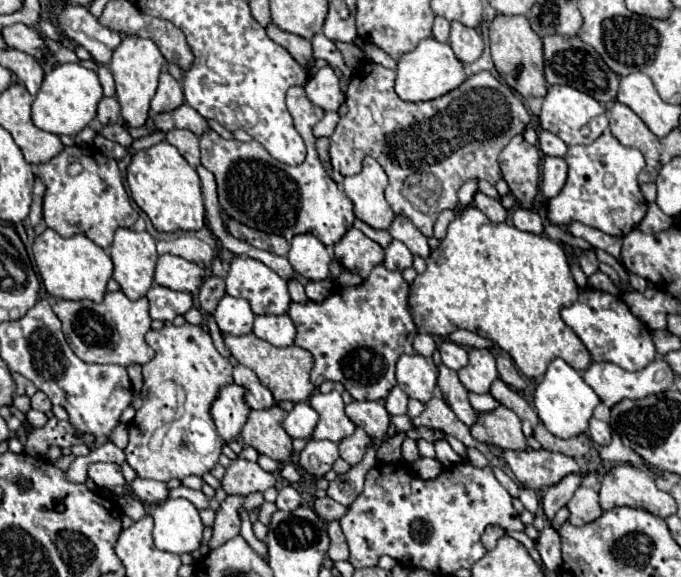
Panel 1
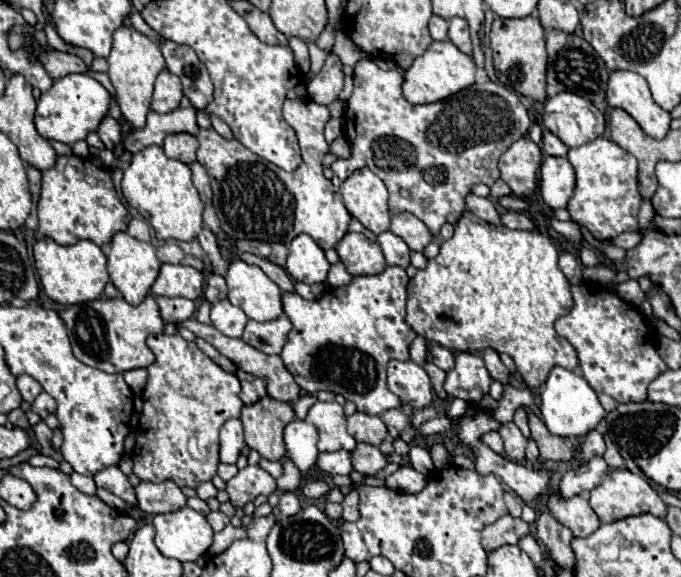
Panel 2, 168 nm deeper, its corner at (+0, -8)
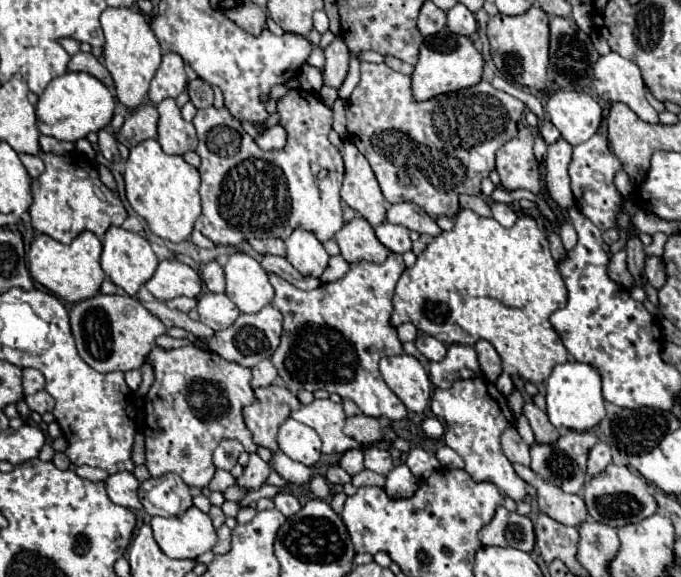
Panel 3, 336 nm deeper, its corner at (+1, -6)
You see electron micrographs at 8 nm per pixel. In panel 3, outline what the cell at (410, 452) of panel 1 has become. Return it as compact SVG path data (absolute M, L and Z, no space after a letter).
M361 470L359 474L353 476L353 486L385 486L385 476L371 472L371 470Z

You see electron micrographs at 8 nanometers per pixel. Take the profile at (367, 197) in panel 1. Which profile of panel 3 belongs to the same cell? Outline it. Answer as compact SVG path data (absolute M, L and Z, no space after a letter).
M345 142L343 162L347 174L341 186L341 198L355 212L359 212L373 228L381 226L387 220L387 204L367 158L355 148L355 144Z

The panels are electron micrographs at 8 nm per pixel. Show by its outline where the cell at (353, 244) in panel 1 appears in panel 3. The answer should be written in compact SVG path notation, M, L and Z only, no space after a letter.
M355 218L347 222L337 234L335 242L341 248L341 256L349 262L373 262L373 264L383 264L389 256L389 250L377 240L371 224L363 218Z

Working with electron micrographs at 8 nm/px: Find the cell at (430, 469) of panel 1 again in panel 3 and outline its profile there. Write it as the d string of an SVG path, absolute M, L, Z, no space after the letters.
M399 464L395 466L389 474L387 474L387 482L385 482L385 492L391 498L409 498L411 494L415 494L415 490L419 488L417 478L411 474L411 470L407 468L407 464Z

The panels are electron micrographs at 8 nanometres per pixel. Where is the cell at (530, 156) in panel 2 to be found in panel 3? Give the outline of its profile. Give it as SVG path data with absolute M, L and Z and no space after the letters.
M521 128L513 140L497 150L497 172L503 188L525 188L541 194L541 172L533 154L533 132L529 128Z

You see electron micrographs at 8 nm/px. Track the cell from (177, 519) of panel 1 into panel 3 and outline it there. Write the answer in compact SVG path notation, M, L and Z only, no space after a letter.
M191 506L183 516L153 516L151 528L155 542L169 558L193 560L211 550L217 542L211 518L195 506Z

